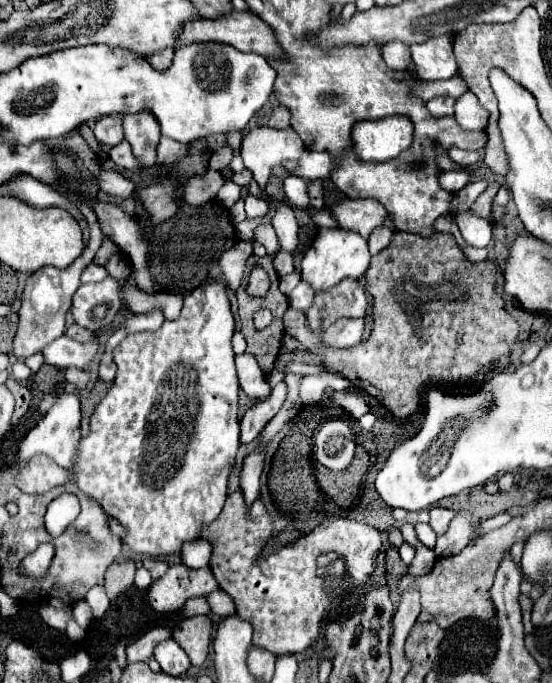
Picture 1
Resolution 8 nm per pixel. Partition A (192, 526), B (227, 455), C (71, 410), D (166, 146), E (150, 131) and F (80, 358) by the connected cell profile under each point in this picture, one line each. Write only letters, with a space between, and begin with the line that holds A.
A B
C
D
E
F

